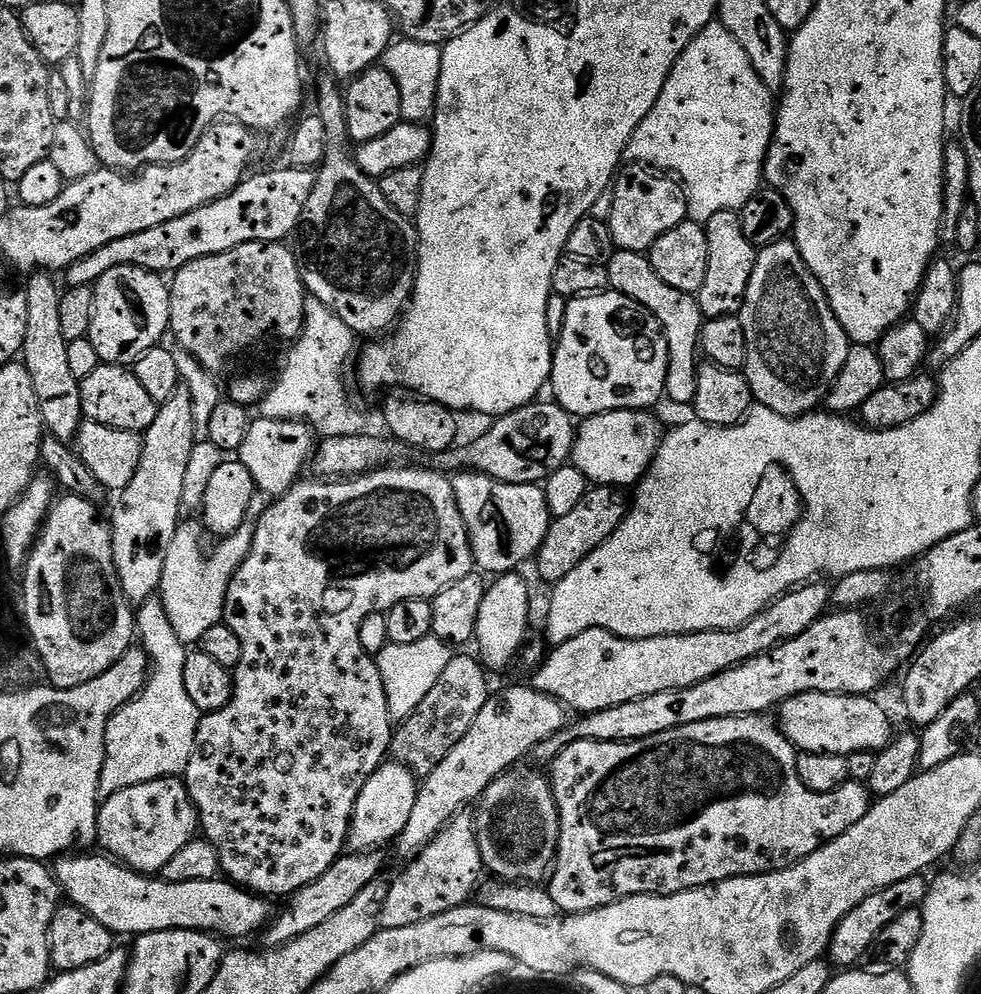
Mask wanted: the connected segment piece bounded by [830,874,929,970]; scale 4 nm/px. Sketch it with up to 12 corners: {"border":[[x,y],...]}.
{"border":[[917,874],[876,892],[839,924],[831,963],[848,970],[929,881]]}

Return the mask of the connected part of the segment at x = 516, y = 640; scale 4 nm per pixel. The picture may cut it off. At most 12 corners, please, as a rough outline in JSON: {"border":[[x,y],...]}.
{"border":[[501,573],[485,589],[475,645],[485,669],[523,651],[530,588]]}

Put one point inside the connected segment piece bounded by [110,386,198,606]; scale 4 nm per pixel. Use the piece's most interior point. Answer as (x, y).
(146, 515)

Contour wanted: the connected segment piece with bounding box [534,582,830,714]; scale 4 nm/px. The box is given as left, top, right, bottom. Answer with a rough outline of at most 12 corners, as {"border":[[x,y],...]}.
{"border":[[809,582],[729,632],[557,644],[534,686],[576,714],[689,688],[829,611]]}

